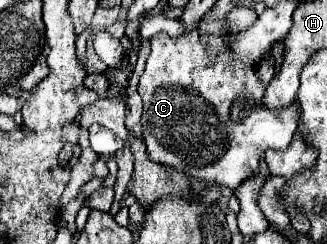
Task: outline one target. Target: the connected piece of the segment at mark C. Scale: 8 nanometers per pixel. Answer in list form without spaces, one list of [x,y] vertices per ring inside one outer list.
[[[191,30],[179,38],[157,34],[151,38],[151,54],[138,84],[143,101],[143,140],[147,144],[149,158],[177,168],[191,178],[237,190],[239,184],[249,180],[259,170],[259,162],[265,152],[285,150],[297,130],[297,110],[293,106],[269,110],[263,104],[265,90],[267,84],[257,78],[255,66],[243,64],[239,58],[231,58],[225,52],[211,52],[211,48],[201,42],[197,30]]]

